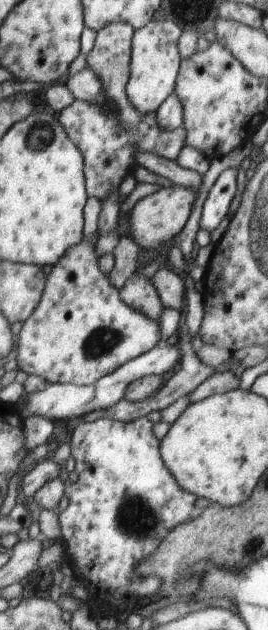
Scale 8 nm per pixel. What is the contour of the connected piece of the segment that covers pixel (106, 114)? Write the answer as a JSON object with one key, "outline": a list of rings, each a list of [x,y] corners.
{"outline":[[[126,22],[108,24],[96,32],[93,50],[86,56],[86,66],[101,80],[105,102],[109,104],[105,104],[103,108],[103,104],[94,104],[94,101],[75,99],[67,108],[56,114],[71,142],[83,154],[88,196],[93,196],[100,202],[107,200],[107,196],[111,196],[111,192],[119,188],[125,177],[132,174],[138,164],[135,156],[139,152],[149,152],[176,161],[185,146],[185,127],[161,131],[155,111],[139,112],[127,98],[126,84],[130,77],[131,46],[135,31],[133,26]]]}

